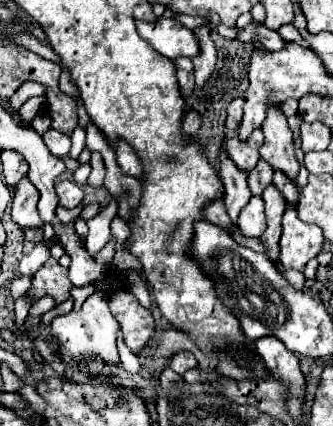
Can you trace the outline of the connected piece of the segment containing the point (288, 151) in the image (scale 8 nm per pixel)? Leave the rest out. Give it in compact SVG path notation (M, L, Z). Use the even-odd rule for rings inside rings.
M279 106L267 110L267 118L263 122L263 134L265 134L265 142L259 148L261 160L271 164L275 170L285 172L289 180L297 182L297 174L301 166L293 152L293 136L287 126L287 118Z

